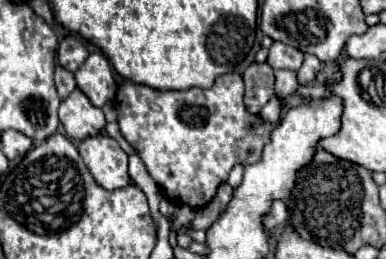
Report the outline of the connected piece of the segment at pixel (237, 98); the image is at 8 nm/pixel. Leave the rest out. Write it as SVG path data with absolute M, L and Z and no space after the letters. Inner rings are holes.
M239 73L219 75L211 89L191 87L187 91L149 91L145 89L145 85L121 81L115 99L115 109L119 115L117 123L121 135L137 151L137 155L145 163L147 173L153 177L153 181L169 201L185 203L193 209L201 209L217 195L219 185L227 181L233 165L247 167L261 159L263 147L267 145L267 139L271 139L271 131L275 129L275 125L265 121L261 113L247 111L247 105L243 103L243 93L245 93L243 79ZM209 117L211 117L211 129L205 127L209 123Z

